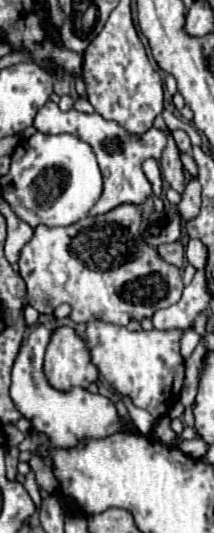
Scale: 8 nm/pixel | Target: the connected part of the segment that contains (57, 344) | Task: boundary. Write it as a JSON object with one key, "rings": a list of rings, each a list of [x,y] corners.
{"rings":[[[57,328],[51,336],[45,354],[45,376],[55,390],[89,388],[97,382],[99,372],[89,360],[89,352],[83,340],[73,332],[73,328]]]}

